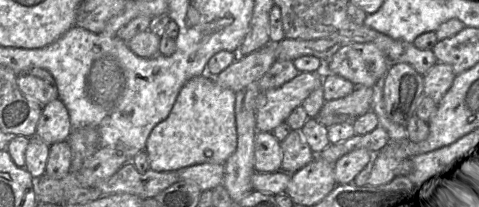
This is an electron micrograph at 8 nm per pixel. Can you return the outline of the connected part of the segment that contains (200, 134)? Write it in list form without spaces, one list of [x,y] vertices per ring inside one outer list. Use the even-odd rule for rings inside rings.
[[[207,73],[187,81],[168,117],[158,123],[146,141],[149,168],[178,171],[202,163],[225,164],[237,147],[235,119],[236,92],[218,85]]]

